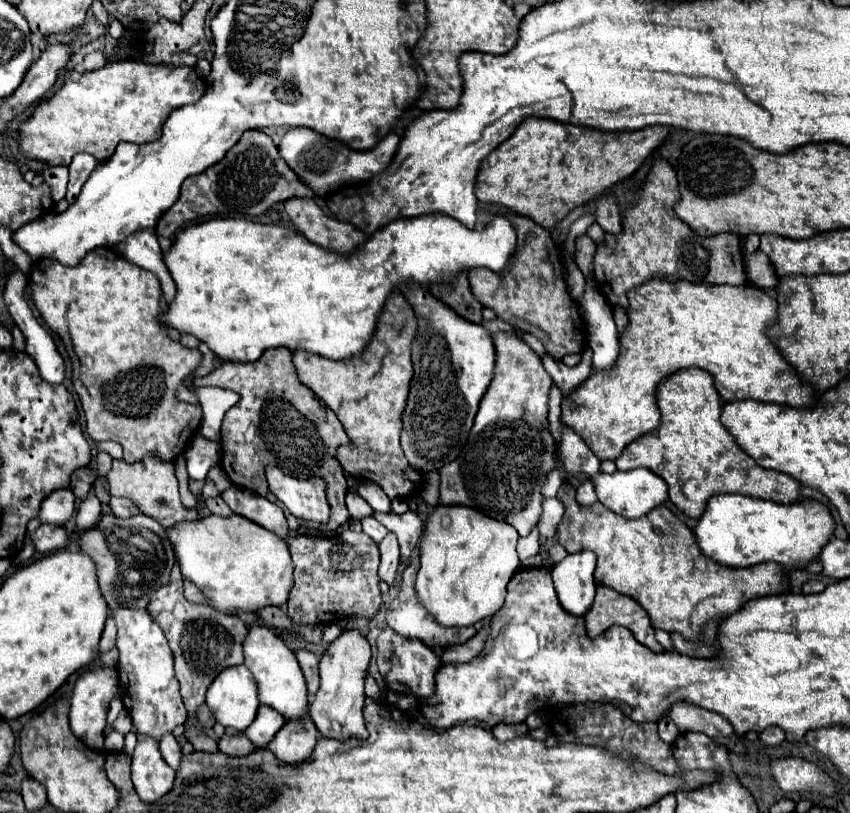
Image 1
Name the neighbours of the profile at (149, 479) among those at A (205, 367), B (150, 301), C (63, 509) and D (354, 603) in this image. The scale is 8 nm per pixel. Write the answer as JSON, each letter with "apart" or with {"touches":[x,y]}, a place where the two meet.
{"A":"apart","B":{"touches":[145,457]},"C":"apart","D":"apart"}

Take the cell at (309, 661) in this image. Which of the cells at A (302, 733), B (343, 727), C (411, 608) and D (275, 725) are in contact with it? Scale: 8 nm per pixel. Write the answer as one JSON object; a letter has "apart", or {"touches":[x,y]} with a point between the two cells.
{"A":"apart","B":{"touches":[319,677]},"C":"apart","D":"apart"}

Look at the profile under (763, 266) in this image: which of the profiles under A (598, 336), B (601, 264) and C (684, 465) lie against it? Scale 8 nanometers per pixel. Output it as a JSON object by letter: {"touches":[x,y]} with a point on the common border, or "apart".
{"A":"apart","B":{"touches":[744,268]},"C":"apart"}

